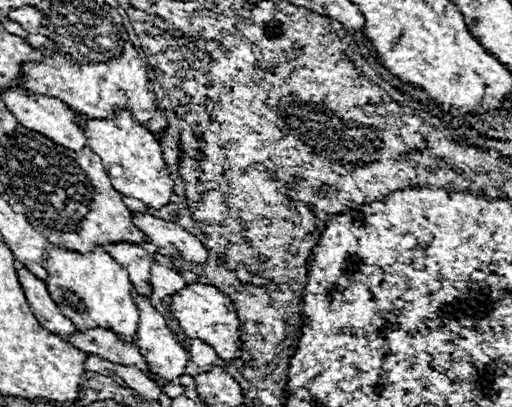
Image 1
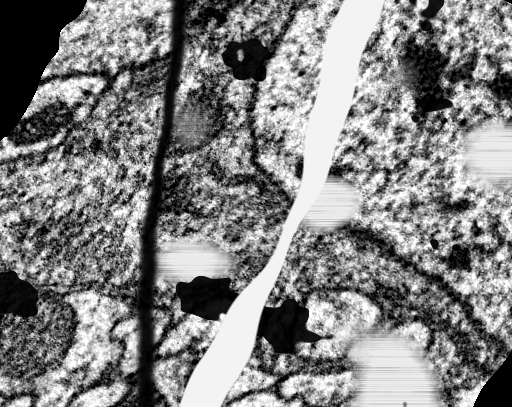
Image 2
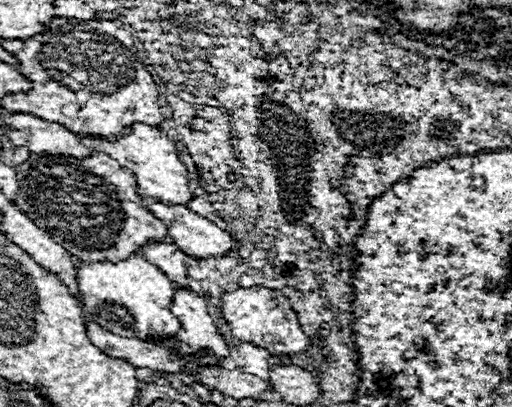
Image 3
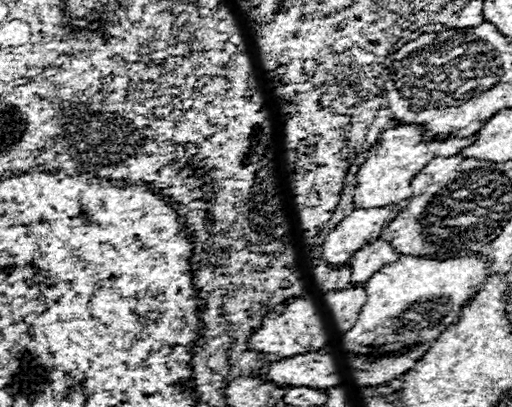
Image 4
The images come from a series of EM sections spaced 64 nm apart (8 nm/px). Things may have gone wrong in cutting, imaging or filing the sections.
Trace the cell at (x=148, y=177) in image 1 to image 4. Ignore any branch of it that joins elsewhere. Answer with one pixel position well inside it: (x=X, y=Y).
(x=384, y=179)

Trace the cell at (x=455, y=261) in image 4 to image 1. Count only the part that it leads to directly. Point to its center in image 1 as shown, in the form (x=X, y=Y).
(x=94, y=290)

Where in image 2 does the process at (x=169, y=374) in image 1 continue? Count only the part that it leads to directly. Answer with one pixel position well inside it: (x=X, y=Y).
(x=328, y=389)

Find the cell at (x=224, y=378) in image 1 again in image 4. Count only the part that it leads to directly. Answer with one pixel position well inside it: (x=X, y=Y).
(x=244, y=395)

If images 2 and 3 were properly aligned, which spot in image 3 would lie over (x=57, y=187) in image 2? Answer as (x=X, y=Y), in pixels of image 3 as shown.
(x=225, y=0)

